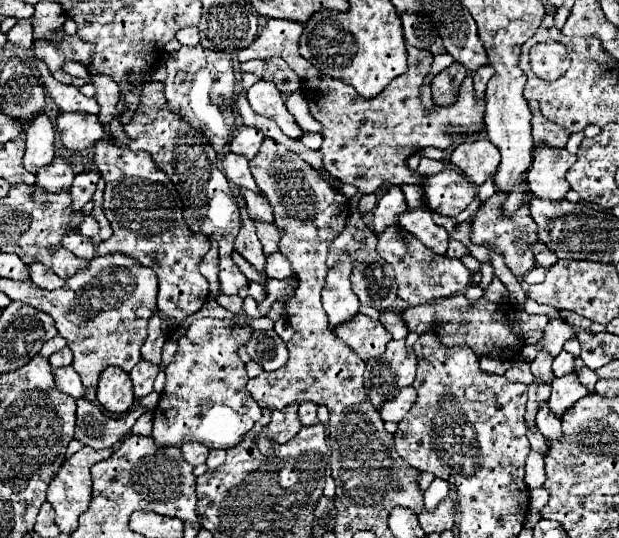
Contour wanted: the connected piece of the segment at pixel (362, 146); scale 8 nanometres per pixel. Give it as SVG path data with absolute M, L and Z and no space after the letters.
M273 18L267 22L259 38L255 38L247 48L239 50L237 60L239 62L247 62L251 58L263 60L267 56L277 54L293 68L293 72L303 82L303 90L309 100L311 116L323 124L323 146L321 146L323 166L337 180L357 188L357 194L351 198L351 202L357 204L361 196L377 192L383 182L389 182L391 186L403 186L403 184L419 186L423 178L419 176L419 172L409 170L405 164L405 160L411 154L427 147L449 150L453 142L457 142L461 136L445 134L447 126L463 126L471 130L471 134L483 126L485 100L475 98L471 76L461 82L455 104L445 106L445 108L433 106L431 112L423 110L419 88L423 84L425 74L431 72L431 64L433 64L431 52L419 50L415 46L407 46L409 70L401 74L399 78L395 78L377 98L365 100L341 80L323 76L315 66L311 66L299 54L301 32L303 32L303 24L299 22L287 22L287 20Z

